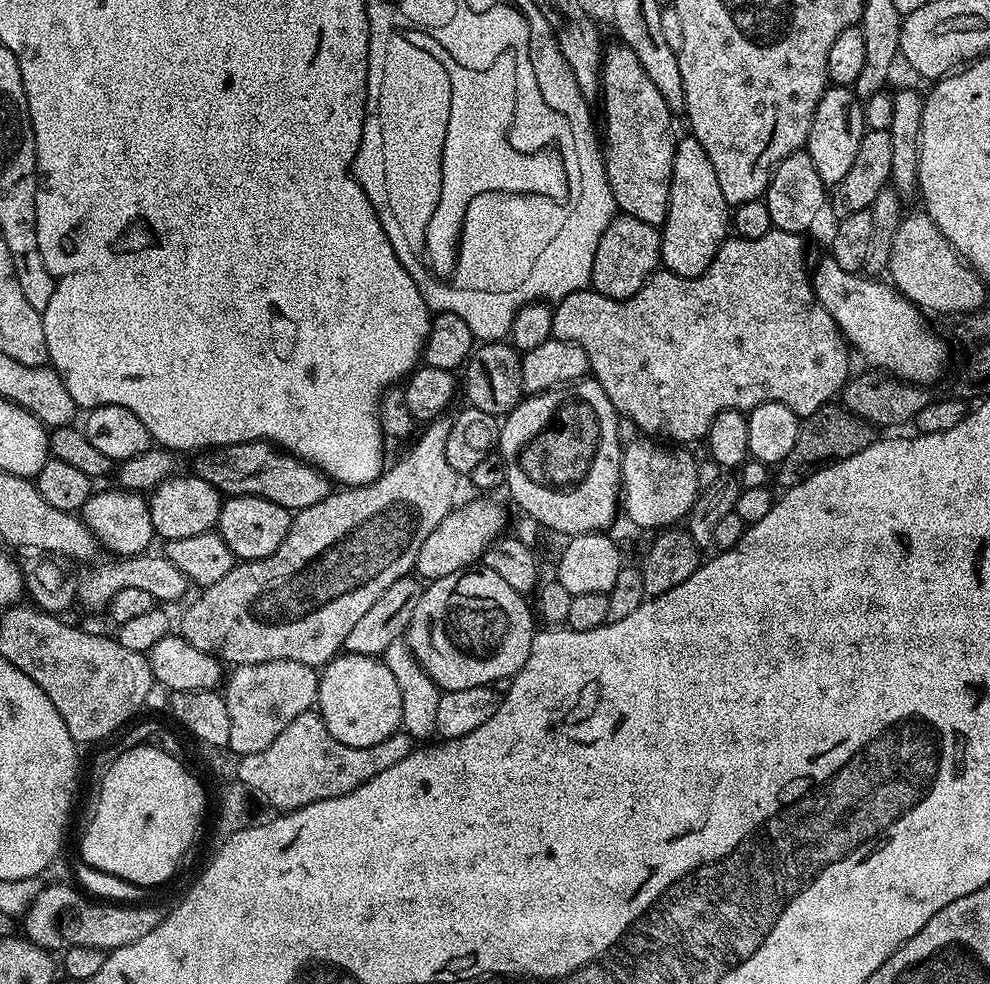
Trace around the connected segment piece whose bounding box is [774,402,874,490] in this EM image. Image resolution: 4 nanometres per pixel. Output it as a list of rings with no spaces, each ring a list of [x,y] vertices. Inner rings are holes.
[[[829,402],[819,408],[815,414],[807,417],[798,430],[798,439],[794,442],[794,450],[786,454],[786,458],[774,472],[774,480],[781,484],[781,489],[787,490],[798,486],[804,479],[811,476],[817,466],[829,462],[845,460],[870,446],[874,442],[873,425],[867,420],[861,420],[847,408]]]

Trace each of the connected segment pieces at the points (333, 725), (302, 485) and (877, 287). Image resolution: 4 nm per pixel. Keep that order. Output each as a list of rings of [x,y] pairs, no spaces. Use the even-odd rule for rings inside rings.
[[[344,652],[324,665],[319,678],[318,712],[338,742],[355,748],[374,746],[401,727],[402,694],[383,659]]]
[[[247,440],[241,444],[221,444],[211,450],[201,451],[196,458],[195,475],[210,482],[210,486],[214,486],[225,497],[257,496],[258,498],[266,498],[270,502],[278,502],[278,506],[287,508],[293,514],[301,512],[306,506],[314,506],[314,502],[322,502],[322,498],[326,498],[334,490],[333,481],[315,464],[301,460],[300,457],[293,456],[291,452],[267,440]]]
[[[831,258],[820,260],[810,272],[812,289],[821,306],[834,318],[845,341],[857,348],[871,367],[907,380],[909,384],[929,386],[948,364],[948,348],[928,329],[925,313],[891,283],[864,274],[847,272]]]

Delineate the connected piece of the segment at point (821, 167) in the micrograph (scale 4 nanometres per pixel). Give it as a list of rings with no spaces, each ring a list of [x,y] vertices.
[[[848,86],[827,88],[814,110],[806,145],[806,151],[814,162],[814,170],[818,170],[818,178],[822,178],[825,186],[835,186],[842,182],[842,178],[846,178],[850,165],[854,162],[854,154],[858,154],[858,142],[862,142],[865,131],[861,97]]]

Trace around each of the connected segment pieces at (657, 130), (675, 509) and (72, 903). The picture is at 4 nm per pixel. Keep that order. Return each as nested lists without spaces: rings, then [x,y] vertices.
[[[619,42],[613,44],[613,48],[609,47],[605,51],[600,69],[602,105],[604,104],[604,136],[602,132],[604,169],[617,209],[630,218],[638,218],[641,222],[660,226],[663,225],[668,213],[672,163],[676,153],[676,140],[674,135],[672,136],[674,113],[666,106],[666,98],[662,98],[654,82],[650,82],[646,70],[642,70],[638,54],[634,54],[632,48]]]
[[[640,438],[623,445],[620,453],[620,486],[622,512],[640,528],[664,530],[687,517],[702,491],[696,460],[684,446],[669,446],[652,438]]]
[[[52,884],[49,888],[42,889],[33,900],[31,897],[22,917],[23,935],[30,943],[37,944],[39,948],[63,950],[74,946],[86,946],[87,948],[99,948],[101,952],[107,954],[114,948],[121,948],[130,942],[138,942],[138,938],[146,938],[146,934],[150,934],[150,930],[154,930],[154,926],[160,924],[162,912],[156,908],[140,907],[144,906],[119,902],[93,902],[79,887],[71,888],[68,884]]]

